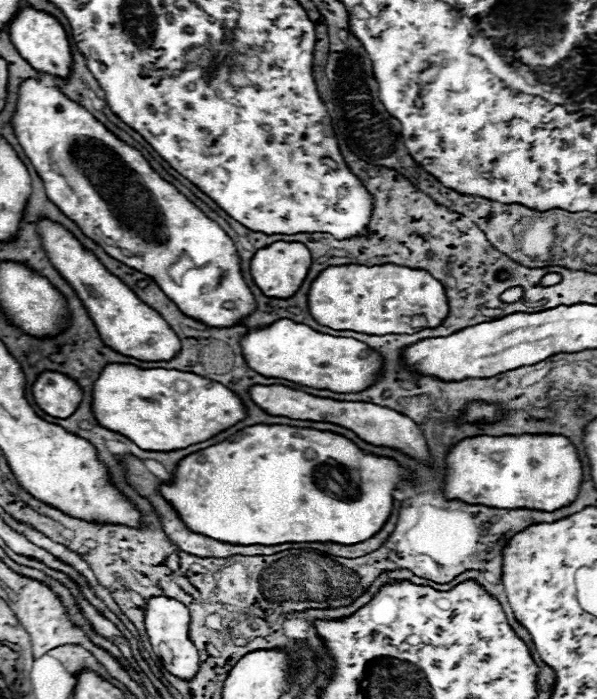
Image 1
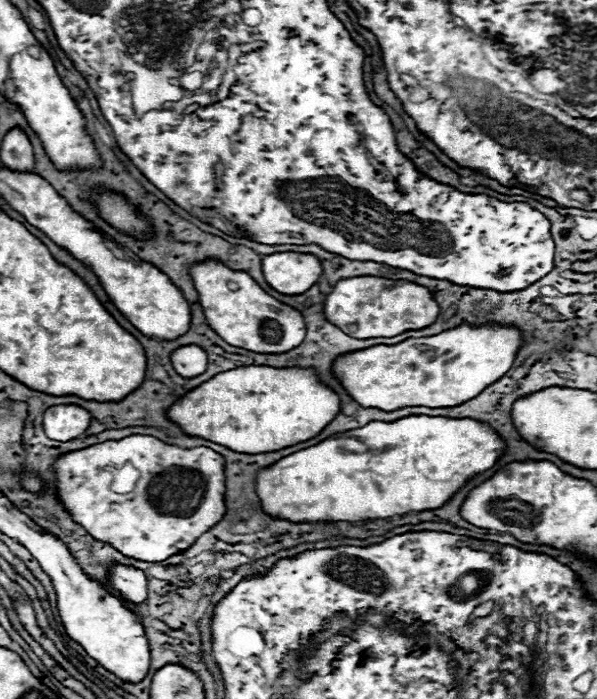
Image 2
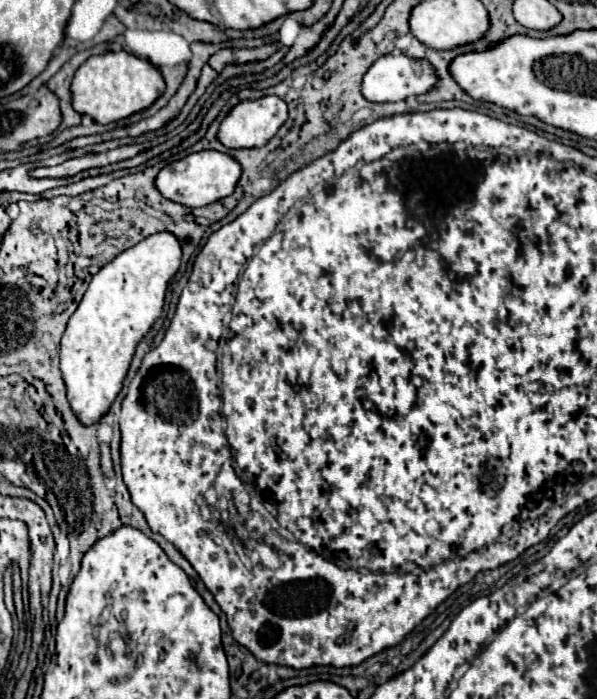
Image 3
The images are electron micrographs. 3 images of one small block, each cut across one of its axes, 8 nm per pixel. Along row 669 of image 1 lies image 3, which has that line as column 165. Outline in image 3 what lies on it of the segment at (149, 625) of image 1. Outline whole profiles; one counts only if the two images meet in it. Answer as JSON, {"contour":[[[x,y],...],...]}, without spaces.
{"contour":[[[202,150],[182,160],[176,160],[174,164],[164,166],[156,176],[156,190],[172,202],[196,208],[230,196],[234,192],[238,178],[240,178],[240,164],[234,158],[216,150]]]}

